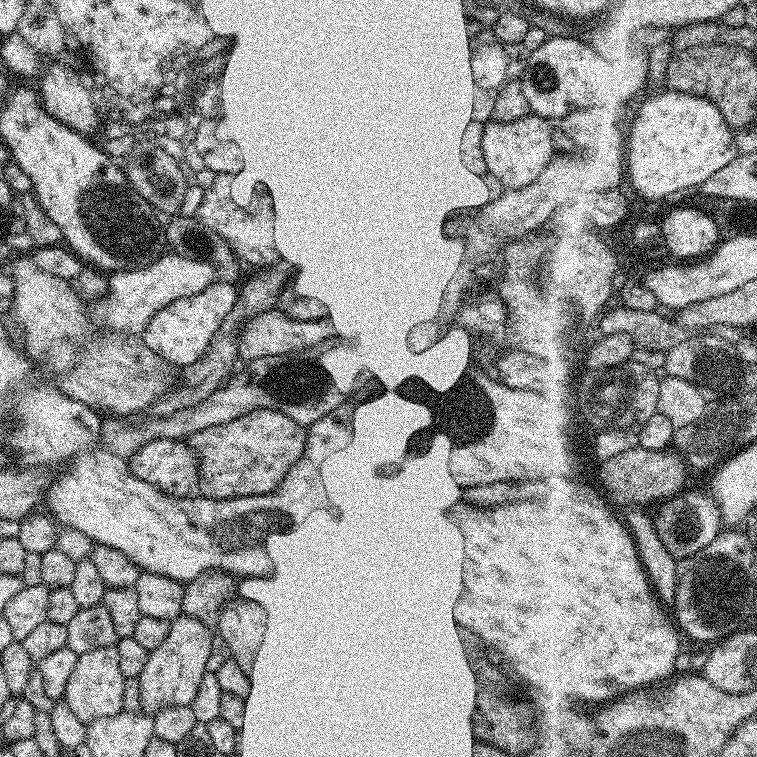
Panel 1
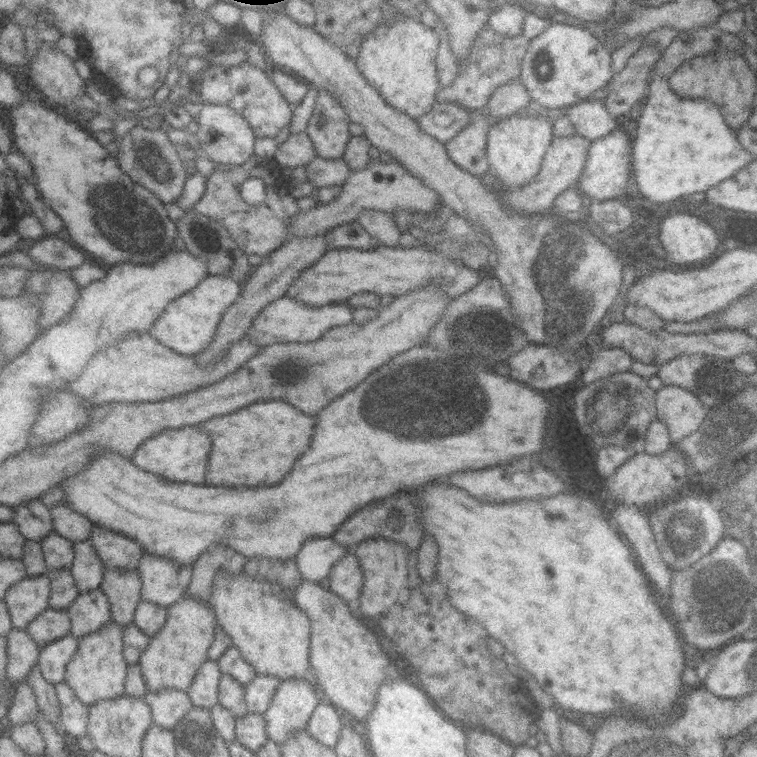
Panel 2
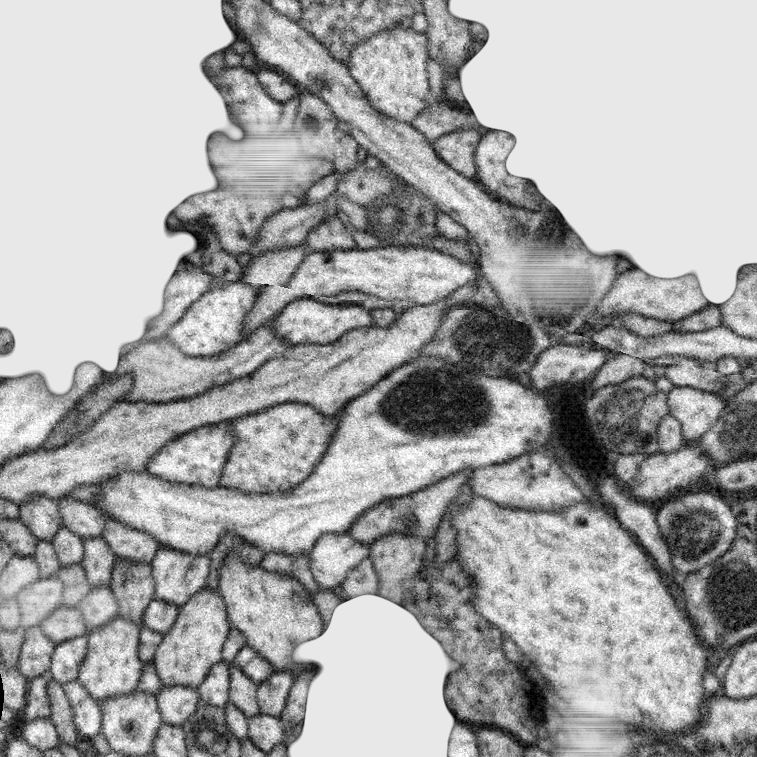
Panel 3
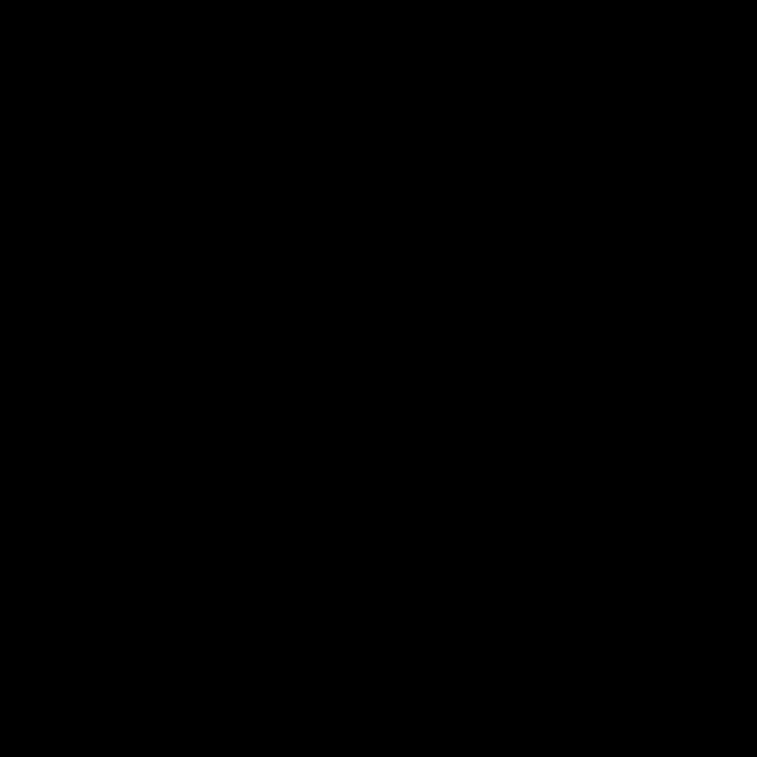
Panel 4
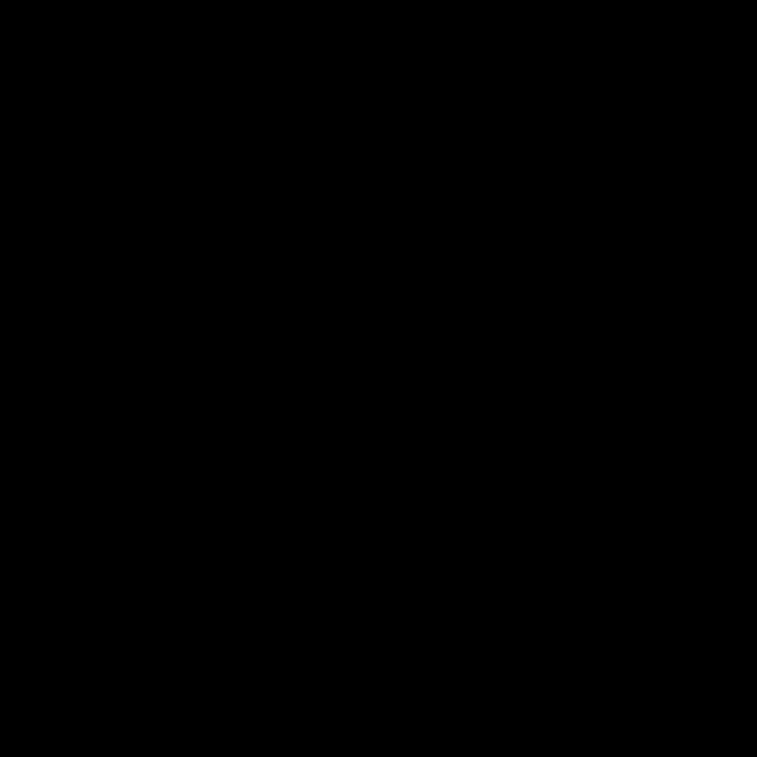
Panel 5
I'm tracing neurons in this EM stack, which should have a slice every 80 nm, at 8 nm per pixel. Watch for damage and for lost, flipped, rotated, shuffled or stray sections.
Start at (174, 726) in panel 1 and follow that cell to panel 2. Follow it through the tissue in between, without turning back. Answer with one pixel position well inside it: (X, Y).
(170, 706)

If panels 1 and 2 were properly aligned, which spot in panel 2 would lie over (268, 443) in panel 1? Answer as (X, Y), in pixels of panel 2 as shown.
(269, 432)

